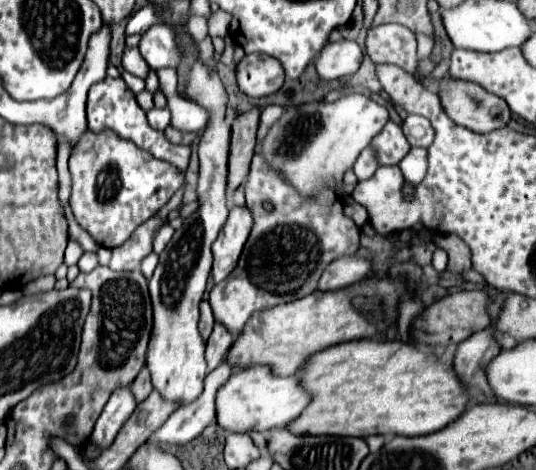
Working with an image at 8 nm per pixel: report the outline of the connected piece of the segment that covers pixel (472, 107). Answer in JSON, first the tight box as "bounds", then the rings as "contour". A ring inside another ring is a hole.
{"bounds":[438,79,510,133],"contour":[[[440,79],[438,83],[438,97],[442,101],[442,109],[448,113],[448,117],[462,127],[468,127],[476,133],[488,133],[502,125],[508,125],[510,121],[510,109],[504,99],[496,97],[494,93],[488,93],[480,85],[472,81],[456,81],[456,79]]]}

